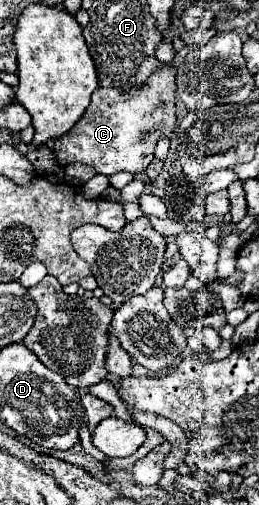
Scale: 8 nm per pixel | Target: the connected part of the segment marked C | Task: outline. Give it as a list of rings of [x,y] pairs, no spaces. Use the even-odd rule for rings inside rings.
[[[158,67],[146,83],[132,87],[130,91],[122,91],[118,87],[98,87],[92,93],[92,103],[88,105],[84,117],[74,125],[74,129],[54,143],[54,155],[58,163],[84,163],[94,167],[102,175],[112,175],[116,171],[142,173],[154,159],[156,143],[164,137],[172,137],[176,127],[176,111],[174,111],[174,91],[176,91],[176,67]]]

